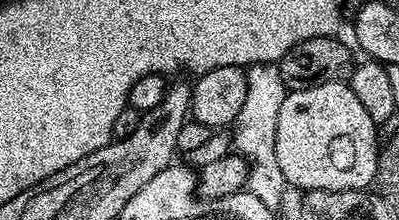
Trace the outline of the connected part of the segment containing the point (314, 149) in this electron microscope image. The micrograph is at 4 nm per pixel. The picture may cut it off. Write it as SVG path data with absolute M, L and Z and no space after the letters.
M349 82L325 83L299 91L287 90L276 119L275 153L280 173L291 188L307 191L361 191L375 182L380 150L379 128L368 117L364 104L352 93Z

